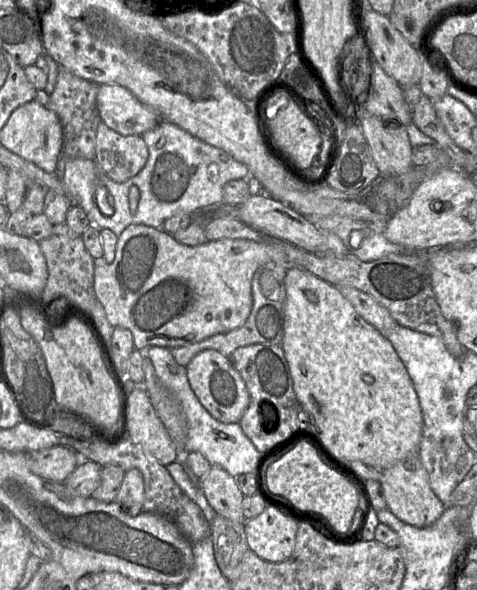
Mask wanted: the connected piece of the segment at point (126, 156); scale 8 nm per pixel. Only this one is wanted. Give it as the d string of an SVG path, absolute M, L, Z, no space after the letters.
M104 123L97 127L95 164L110 180L123 183L137 175L149 157L141 136L121 135Z

